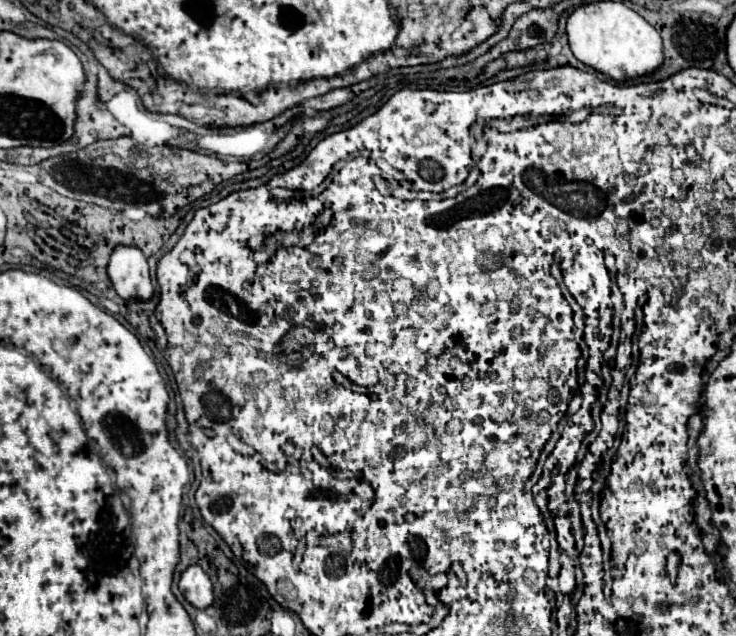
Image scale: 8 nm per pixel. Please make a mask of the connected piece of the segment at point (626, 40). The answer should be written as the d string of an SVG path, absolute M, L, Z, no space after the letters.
M594 1L576 7L566 21L566 35L576 59L616 81L648 75L664 59L658 31L622 1Z

